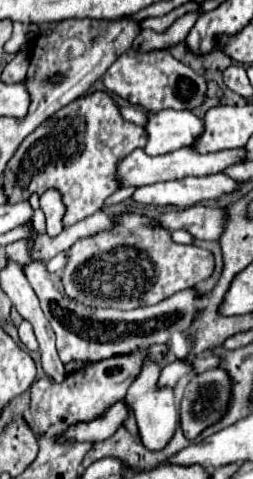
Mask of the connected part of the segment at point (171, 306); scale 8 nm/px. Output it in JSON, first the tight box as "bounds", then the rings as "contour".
{"bounds":[22,261,200,361],"contour":[[[30,261],[22,267],[30,287],[40,299],[40,307],[50,321],[54,333],[56,333],[56,349],[60,355],[60,361],[102,361],[116,355],[132,353],[134,349],[148,347],[152,343],[166,343],[174,331],[188,331],[188,327],[198,319],[200,315],[200,295],[194,287],[184,289],[166,301],[160,301],[158,305],[150,307],[138,307],[132,311],[118,311],[118,309],[94,309],[86,307],[80,301],[74,301],[62,293],[60,275],[48,273],[44,263]]]}

